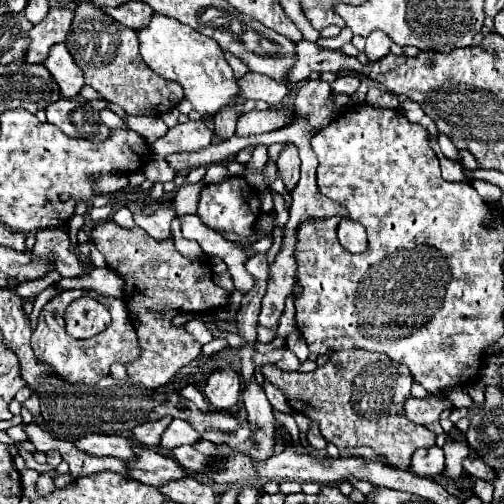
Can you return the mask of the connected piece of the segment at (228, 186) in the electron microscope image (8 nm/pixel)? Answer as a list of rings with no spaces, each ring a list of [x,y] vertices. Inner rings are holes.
[[[230,177],[216,185],[204,185],[196,211],[196,215],[206,227],[220,233],[234,233],[246,239],[252,237],[254,233],[254,219],[258,217],[258,213],[260,213],[260,199],[256,193],[252,193],[252,188],[246,185],[242,177]]]

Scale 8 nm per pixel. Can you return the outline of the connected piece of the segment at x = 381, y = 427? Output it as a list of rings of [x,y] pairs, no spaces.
[[[364,349],[334,351],[324,367],[310,373],[286,373],[276,365],[262,365],[260,371],[266,381],[286,395],[292,411],[302,413],[320,425],[322,437],[328,443],[334,443],[344,459],[352,457],[352,451],[358,447],[370,447],[376,449],[388,465],[406,471],[416,449],[430,449],[436,445],[436,433],[424,425],[414,425],[404,411],[404,403],[410,397],[410,387],[414,383],[412,373],[384,353]]]

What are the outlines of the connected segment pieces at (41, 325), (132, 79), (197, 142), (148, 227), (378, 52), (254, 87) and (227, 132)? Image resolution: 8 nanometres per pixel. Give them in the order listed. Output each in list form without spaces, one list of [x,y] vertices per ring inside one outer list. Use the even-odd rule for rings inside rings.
[[[92,293],[90,297],[98,299],[112,315],[112,323],[108,329],[104,329],[102,333],[90,337],[90,339],[74,339],[66,333],[66,321],[64,321],[64,313],[44,307],[40,317],[38,317],[38,327],[32,333],[32,349],[36,353],[36,359],[50,365],[56,373],[56,377],[60,377],[62,381],[68,383],[88,383],[94,385],[96,381],[100,381],[100,377],[108,377],[110,375],[110,365],[112,363],[130,363],[132,359],[140,357],[140,345],[138,345],[138,337],[136,337],[136,329],[130,323],[128,317],[128,309],[124,305],[122,299],[116,297],[102,297],[98,293]]]
[[[82,3],[76,7],[66,45],[76,65],[84,71],[86,85],[94,87],[104,99],[120,105],[128,115],[164,115],[184,97],[184,89],[180,89],[180,85],[164,81],[142,61],[136,31],[112,21],[112,17],[96,9],[94,3]]]
[[[186,121],[168,129],[164,137],[154,141],[150,147],[154,155],[168,157],[178,151],[200,151],[210,145],[212,133],[202,121]]]
[[[140,201],[128,205],[128,209],[130,209],[132,215],[134,215],[136,225],[142,227],[150,237],[154,237],[154,239],[158,239],[158,241],[168,239],[168,237],[170,237],[170,223],[172,223],[172,219],[176,217],[176,213],[174,213],[172,209],[168,209],[168,207],[162,207],[162,209],[158,209],[158,211],[152,213],[152,215],[142,215],[142,213],[140,213],[142,205],[144,205],[144,203],[140,203]]]
[[[378,29],[378,31],[372,31],[372,33],[368,35],[364,53],[368,55],[370,61],[378,61],[378,59],[382,59],[384,55],[390,53],[390,45],[392,45],[390,37],[388,37],[384,31]]]
[[[246,73],[242,79],[236,79],[236,85],[240,85],[240,93],[244,93],[246,99],[262,99],[270,107],[284,101],[288,87],[276,83],[272,77],[258,75],[258,73]]]
[[[224,109],[224,113],[216,113],[214,117],[214,127],[216,133],[224,139],[230,139],[234,135],[234,127],[236,127],[236,113],[232,113],[232,109]]]

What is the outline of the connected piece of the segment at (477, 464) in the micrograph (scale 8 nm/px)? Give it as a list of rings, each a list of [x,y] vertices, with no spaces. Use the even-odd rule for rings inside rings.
[[[466,459],[464,461],[464,469],[472,475],[472,477],[476,477],[476,479],[484,479],[484,481],[488,481],[488,483],[494,483],[494,479],[496,479],[496,471],[490,467],[490,465],[486,465],[482,459]]]

